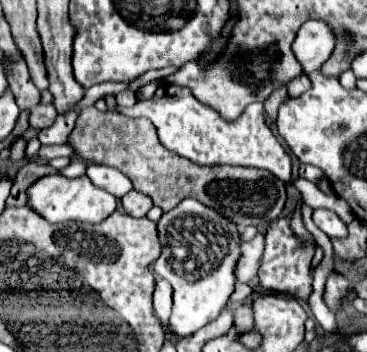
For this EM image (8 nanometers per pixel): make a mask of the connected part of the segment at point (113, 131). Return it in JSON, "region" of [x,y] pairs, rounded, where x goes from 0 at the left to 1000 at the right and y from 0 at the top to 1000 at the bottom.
{"region":[[[237,304],[221,315],[204,366],[188,384],[188,412],[210,446],[237,463],[297,469],[341,491],[362,531],[417,565],[417,582],[466,599],[493,565],[537,560],[564,588],[580,588],[646,639],[717,645],[760,616],[777,582],[777,520],[744,491],[695,474],[580,469],[548,474],[477,435],[455,429],[433,395],[422,355],[406,338],[357,338],[330,321],[264,315]]]}

